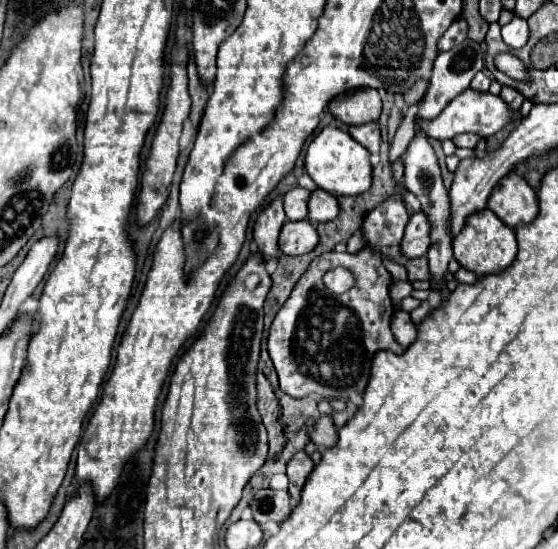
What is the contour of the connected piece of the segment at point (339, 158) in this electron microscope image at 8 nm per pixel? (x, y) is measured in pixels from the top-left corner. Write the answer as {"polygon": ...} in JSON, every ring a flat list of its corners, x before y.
{"polygon":[[327,125,307,147,305,171,317,183,317,187,333,195,361,195,373,185,373,167,369,161,371,153,359,145,347,131]]}

